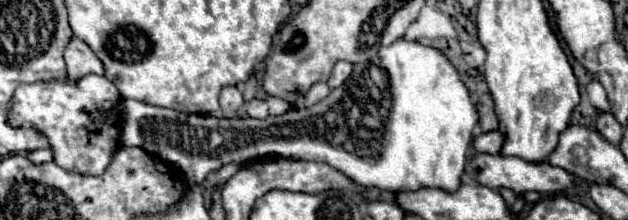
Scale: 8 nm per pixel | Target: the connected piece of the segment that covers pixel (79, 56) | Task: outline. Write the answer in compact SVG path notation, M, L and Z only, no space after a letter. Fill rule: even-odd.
M72 37L70 43L66 45L64 59L66 59L66 67L68 67L68 73L72 79L78 79L88 73L104 75L102 61L94 55L94 51L86 43L78 41L78 37Z

